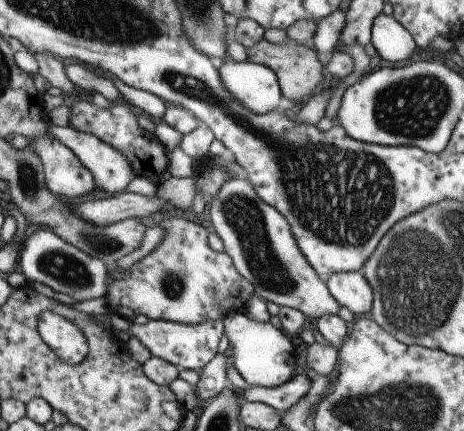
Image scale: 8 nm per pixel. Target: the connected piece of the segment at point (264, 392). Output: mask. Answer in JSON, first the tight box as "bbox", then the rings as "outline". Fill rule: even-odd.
{"bbox":[242,371,311,413],"outline":[[[303,371],[289,382],[275,388],[251,386],[242,391],[242,399],[249,402],[263,402],[275,408],[279,413],[285,412],[307,394],[309,384],[311,384],[309,378]]]}

